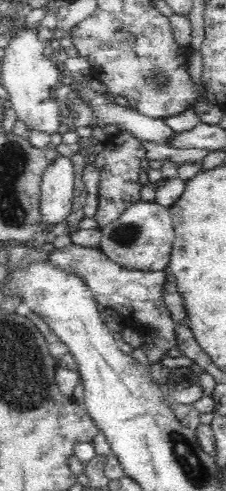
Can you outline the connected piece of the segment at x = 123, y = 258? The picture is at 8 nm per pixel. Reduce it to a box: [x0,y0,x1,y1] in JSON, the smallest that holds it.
[99,202,175,271]

